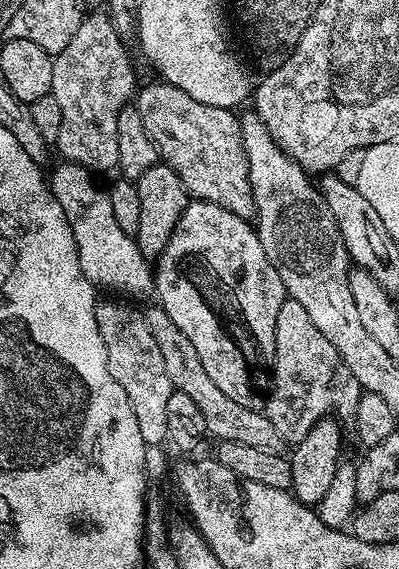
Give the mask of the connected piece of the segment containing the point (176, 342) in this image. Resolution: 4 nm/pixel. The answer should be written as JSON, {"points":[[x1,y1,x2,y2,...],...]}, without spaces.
{"points":[[160,305,145,308,144,314,148,321,148,329,152,329,152,337,156,337,156,346,164,356,164,369,168,369,168,377,174,390,185,393,200,409,204,416,207,436,218,441,236,441,236,445,249,445,255,449,281,452,284,440,272,425,272,421,262,411,253,411,244,405,236,405,232,397,224,397,220,388,204,373,204,365,200,365,200,357,196,357,196,349,192,349,192,341,176,329,172,317,164,313]]}

